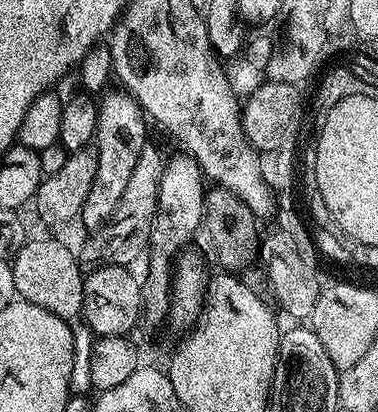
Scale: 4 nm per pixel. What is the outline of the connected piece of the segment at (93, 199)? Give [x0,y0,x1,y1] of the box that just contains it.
[80,91,148,230]

